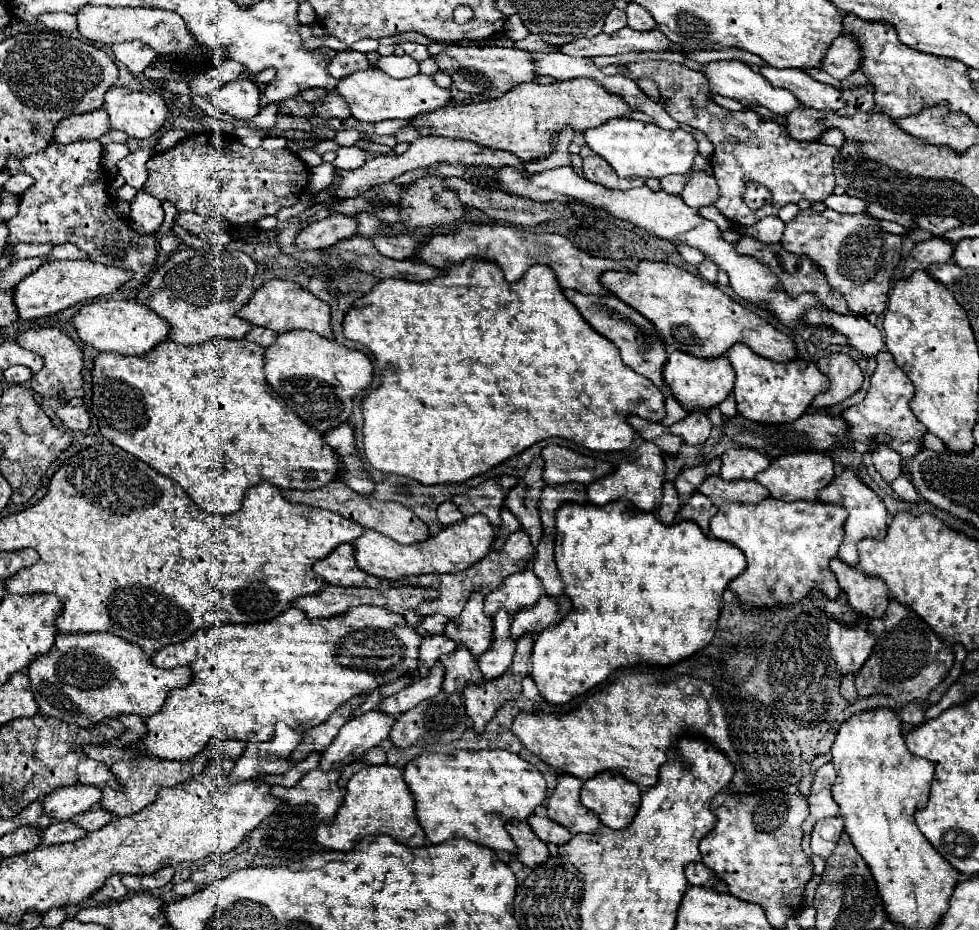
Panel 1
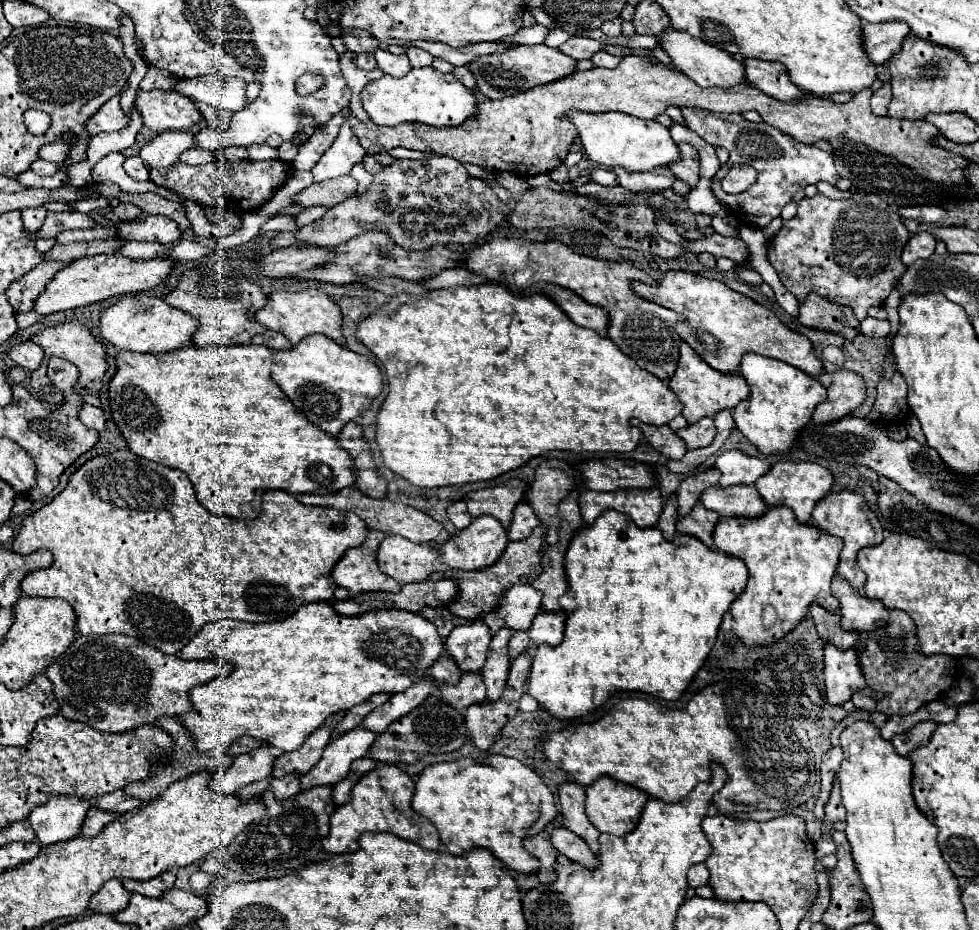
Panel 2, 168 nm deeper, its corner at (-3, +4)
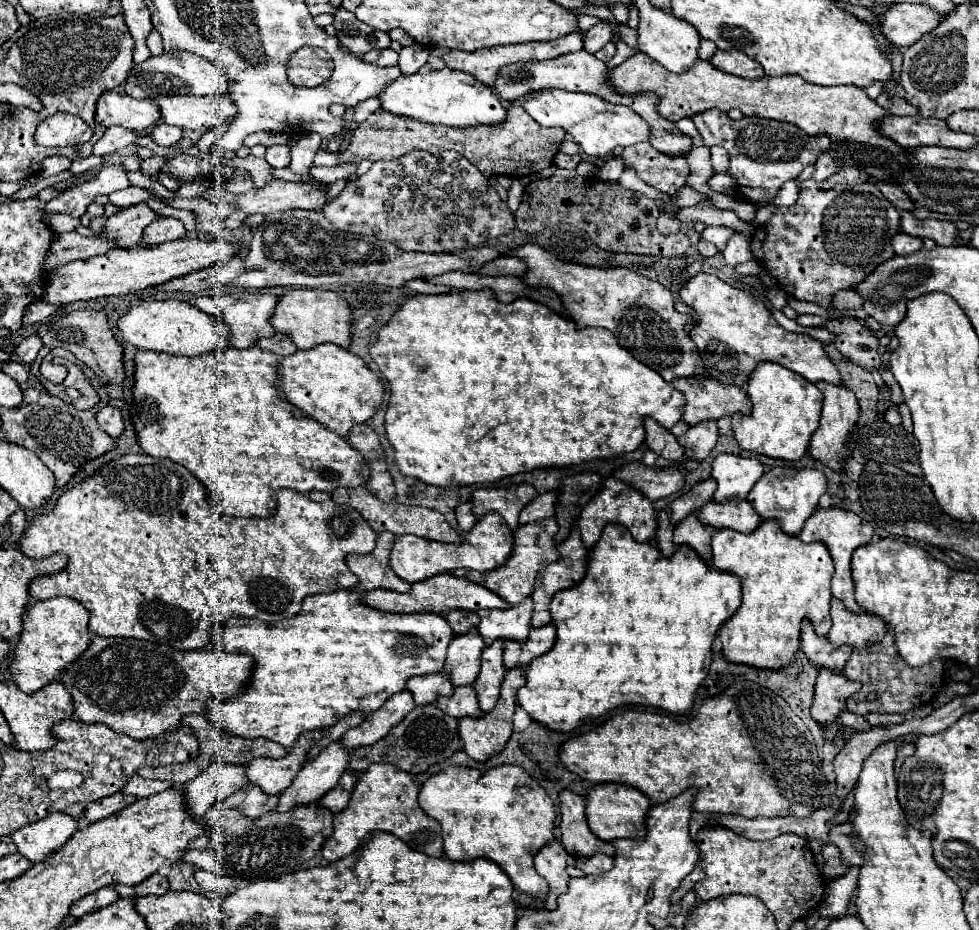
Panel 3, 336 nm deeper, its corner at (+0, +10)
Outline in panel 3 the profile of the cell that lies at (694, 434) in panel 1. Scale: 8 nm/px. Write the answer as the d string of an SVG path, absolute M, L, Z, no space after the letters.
M705 420L699 422L695 426L691 426L683 436L679 436L679 444L687 450L685 454L693 460L705 460L709 456L709 452L715 448L717 444L717 424L713 420Z

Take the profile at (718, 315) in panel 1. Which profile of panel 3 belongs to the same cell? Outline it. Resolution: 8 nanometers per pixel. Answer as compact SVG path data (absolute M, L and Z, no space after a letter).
M695 274L681 286L679 298L687 306L695 308L697 316L701 316L701 324L695 324L689 336L695 342L705 368L713 370L709 374L713 374L717 380L745 386L753 368L767 360L801 374L809 382L825 380L829 384L841 384L841 376L837 374L835 364L823 352L823 344L809 334L787 332L775 322L763 300L755 298L753 294L733 288L713 274Z

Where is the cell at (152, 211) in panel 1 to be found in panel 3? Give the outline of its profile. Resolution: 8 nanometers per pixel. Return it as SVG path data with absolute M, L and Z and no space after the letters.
M157 216L145 230L143 230L143 242L147 246L157 246L169 240L183 238L187 234L181 220L173 216Z

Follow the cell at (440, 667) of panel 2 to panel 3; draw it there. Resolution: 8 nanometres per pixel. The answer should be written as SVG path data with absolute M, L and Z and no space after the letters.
M437 672L437 674L427 674L427 676L413 676L407 682L407 690L413 694L415 702L419 706L433 702L439 696L449 696L453 694L455 686L449 678L449 674L445 672Z

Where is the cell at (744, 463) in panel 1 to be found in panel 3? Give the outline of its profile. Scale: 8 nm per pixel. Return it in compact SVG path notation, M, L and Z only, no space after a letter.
M719 454L713 460L711 476L717 480L713 500L745 500L753 484L765 474L765 466L757 458L737 454Z

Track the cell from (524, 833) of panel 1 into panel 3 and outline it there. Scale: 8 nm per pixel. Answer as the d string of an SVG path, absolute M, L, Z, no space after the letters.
M553 838L537 852L535 868L549 884L549 894L545 894L545 900L543 900L545 904L553 904L557 896L561 896L568 889L570 876L565 868L569 862L571 862L571 856L567 854L559 838Z

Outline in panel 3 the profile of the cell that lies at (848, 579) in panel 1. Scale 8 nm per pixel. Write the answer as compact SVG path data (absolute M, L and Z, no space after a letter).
M837 598L831 600L831 620L833 626L827 634L829 642L839 648L849 644L853 648L865 648L873 642L881 642L887 634L887 624L877 614L851 612Z

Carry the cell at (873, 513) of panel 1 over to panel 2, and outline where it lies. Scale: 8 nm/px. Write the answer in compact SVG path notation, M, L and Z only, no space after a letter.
M842 490L838 494L828 494L826 498L822 498L814 512L812 512L812 520L810 520L812 526L816 526L818 530L826 532L826 534L832 534L832 536L838 536L842 538L844 542L844 548L842 548L842 554L840 554L840 564L838 564L838 574L848 580L848 584L856 590L860 590L864 586L864 580L866 580L866 574L856 566L856 554L860 548L866 548L866 546L876 546L882 542L882 526L876 518L876 514L866 506L866 502L862 500L862 496L858 496L856 492L852 490Z

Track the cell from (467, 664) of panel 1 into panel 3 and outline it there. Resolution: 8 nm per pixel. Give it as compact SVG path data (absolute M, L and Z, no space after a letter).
M457 686L453 696L449 698L437 698L437 706L445 710L445 714L451 714L453 718L463 718L463 716L481 716L481 708L477 702L477 694L473 686Z

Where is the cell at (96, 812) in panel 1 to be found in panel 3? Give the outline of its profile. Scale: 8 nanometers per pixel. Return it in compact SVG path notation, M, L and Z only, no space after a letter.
M133 776L131 782L127 782L123 786L123 794L129 794L129 796L135 796L135 798L145 798L149 794L155 794L155 792L161 792L163 788L171 788L169 782L159 782L159 780L143 780L139 776Z

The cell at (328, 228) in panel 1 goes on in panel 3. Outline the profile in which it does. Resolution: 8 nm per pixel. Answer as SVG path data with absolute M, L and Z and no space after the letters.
M413 150L401 158L377 160L371 164L369 172L359 176L355 182L343 188L343 192L323 206L323 216L343 232L371 234L385 238L405 252L457 252L463 248L479 246L515 228L513 214L505 200L499 198L489 180L477 170L477 166L465 162L461 154L445 150L445 154L435 156L429 152Z

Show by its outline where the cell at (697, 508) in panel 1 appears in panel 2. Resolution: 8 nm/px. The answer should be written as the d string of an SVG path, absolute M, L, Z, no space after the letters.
M698 502L688 516L678 520L676 528L680 534L690 534L690 536L702 540L708 548L714 548L712 532L714 532L714 526L718 524L718 520L720 520L720 516L716 512L702 508L702 504Z

